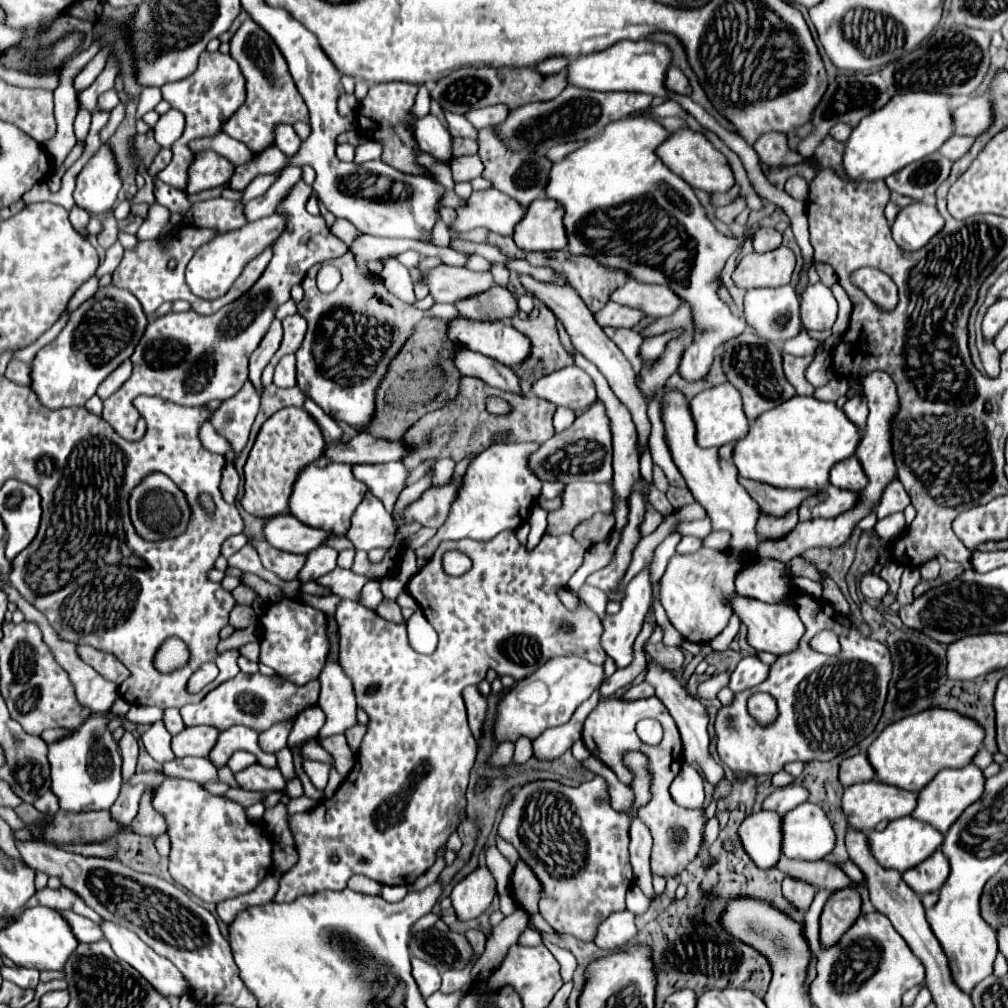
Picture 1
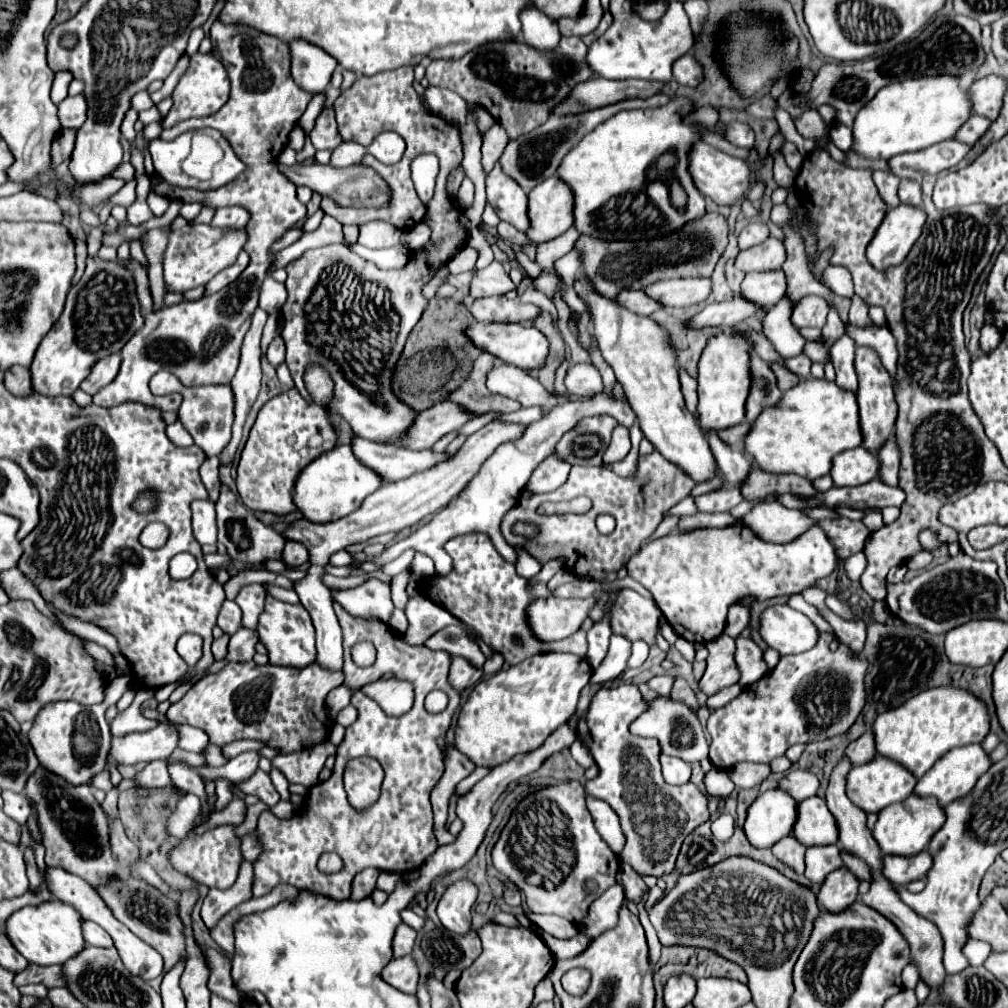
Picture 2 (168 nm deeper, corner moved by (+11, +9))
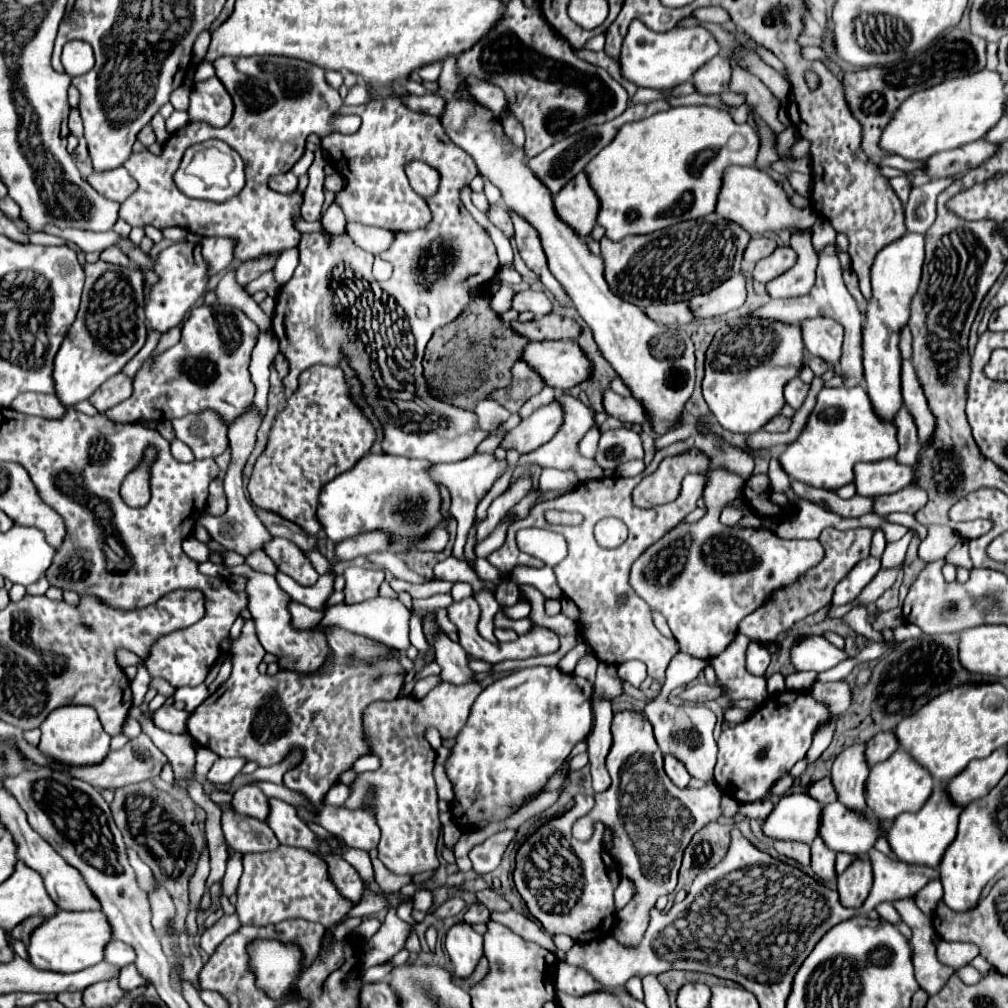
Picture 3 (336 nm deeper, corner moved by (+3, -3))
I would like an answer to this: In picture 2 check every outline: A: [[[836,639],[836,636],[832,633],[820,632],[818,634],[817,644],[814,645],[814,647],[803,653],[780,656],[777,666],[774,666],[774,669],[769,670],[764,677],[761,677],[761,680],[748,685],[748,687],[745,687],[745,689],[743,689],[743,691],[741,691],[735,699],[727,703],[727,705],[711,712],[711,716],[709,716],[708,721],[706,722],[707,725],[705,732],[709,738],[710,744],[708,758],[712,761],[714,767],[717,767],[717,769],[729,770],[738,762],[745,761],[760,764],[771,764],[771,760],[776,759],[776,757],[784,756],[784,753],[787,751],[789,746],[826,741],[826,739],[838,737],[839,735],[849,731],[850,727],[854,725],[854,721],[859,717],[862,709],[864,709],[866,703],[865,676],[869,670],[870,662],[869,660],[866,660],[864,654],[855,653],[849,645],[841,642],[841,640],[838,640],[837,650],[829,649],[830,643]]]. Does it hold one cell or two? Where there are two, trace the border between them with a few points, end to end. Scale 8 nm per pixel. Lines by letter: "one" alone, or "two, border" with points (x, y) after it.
A: one

